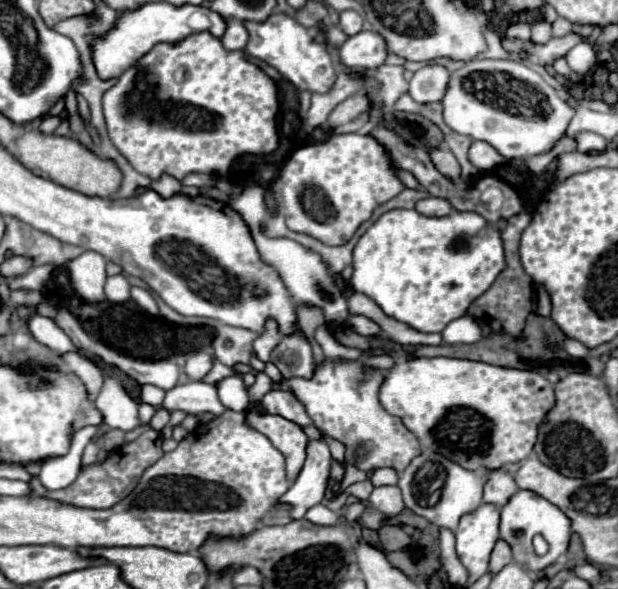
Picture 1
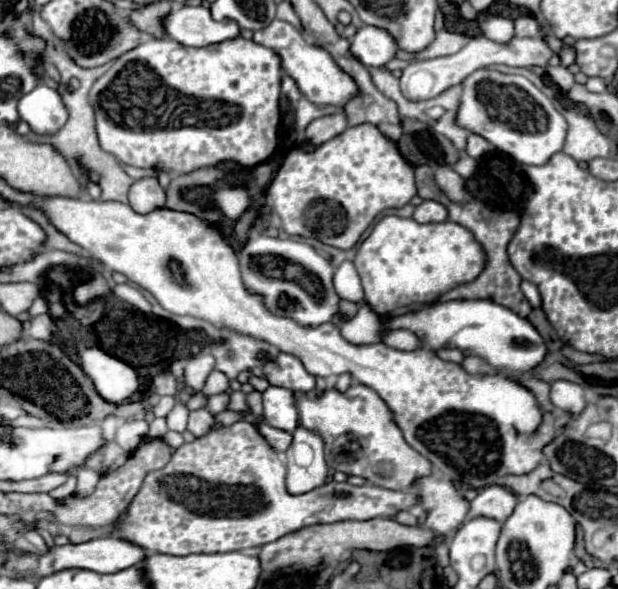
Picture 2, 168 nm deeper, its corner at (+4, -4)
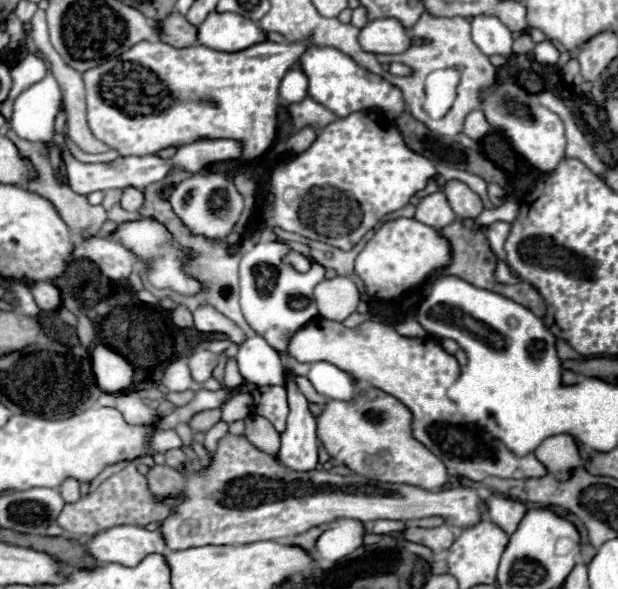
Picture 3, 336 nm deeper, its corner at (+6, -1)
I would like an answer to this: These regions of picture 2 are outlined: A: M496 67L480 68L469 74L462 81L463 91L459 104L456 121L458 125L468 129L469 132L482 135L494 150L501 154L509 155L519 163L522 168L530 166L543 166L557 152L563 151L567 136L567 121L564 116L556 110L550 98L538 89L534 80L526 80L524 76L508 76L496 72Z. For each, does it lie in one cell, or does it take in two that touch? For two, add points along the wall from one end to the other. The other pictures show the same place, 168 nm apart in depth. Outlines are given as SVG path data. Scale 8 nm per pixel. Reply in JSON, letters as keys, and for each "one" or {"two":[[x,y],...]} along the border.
{"A":"one"}

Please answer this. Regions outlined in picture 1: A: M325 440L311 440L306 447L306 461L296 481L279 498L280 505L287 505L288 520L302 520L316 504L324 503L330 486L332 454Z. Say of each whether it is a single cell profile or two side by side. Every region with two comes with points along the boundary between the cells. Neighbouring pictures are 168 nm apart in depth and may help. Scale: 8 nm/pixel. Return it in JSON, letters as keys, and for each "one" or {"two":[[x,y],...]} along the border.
{"A":"one"}

